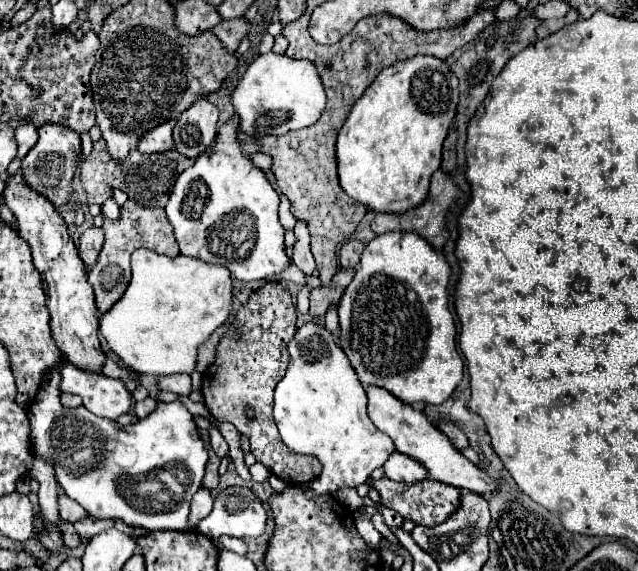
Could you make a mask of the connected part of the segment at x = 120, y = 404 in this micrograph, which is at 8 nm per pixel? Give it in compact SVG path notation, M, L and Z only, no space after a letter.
M73 365L61 367L59 391L79 395L93 415L111 421L127 413L131 407L131 393L125 389L123 381L105 377L103 373L81 371Z

